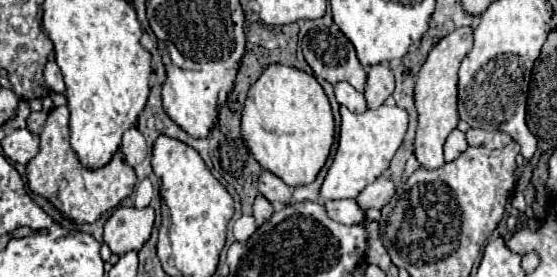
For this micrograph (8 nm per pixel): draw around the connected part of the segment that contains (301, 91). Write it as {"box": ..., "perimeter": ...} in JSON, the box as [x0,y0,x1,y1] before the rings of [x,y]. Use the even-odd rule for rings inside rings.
{"box":[241,64,335,186],"perimeter":[[[271,64],[249,88],[241,112],[241,136],[261,168],[273,172],[289,186],[303,186],[315,180],[323,168],[335,134],[329,100],[313,74]]]}

